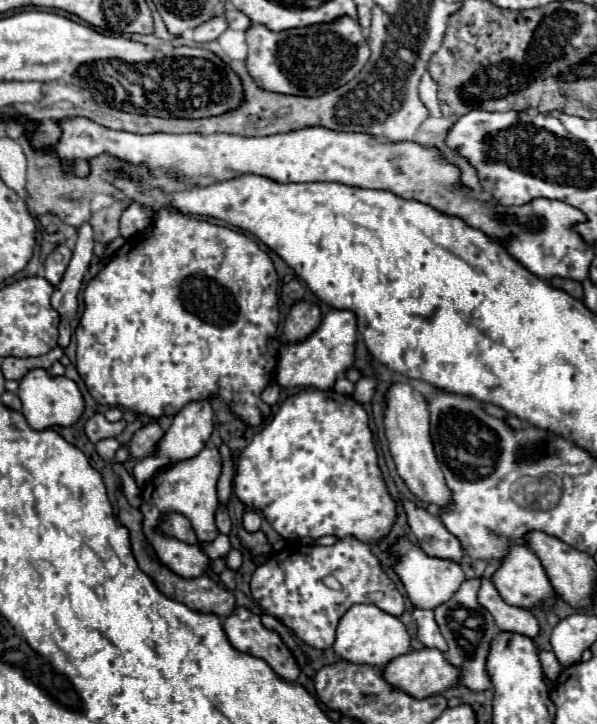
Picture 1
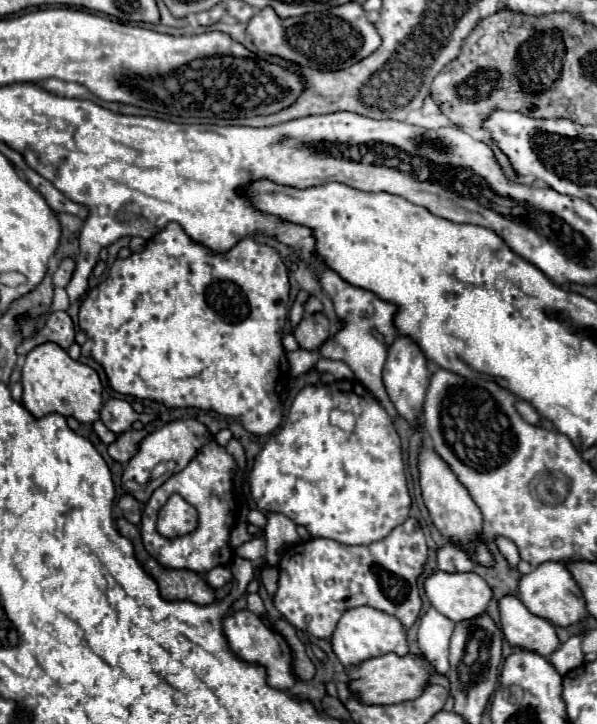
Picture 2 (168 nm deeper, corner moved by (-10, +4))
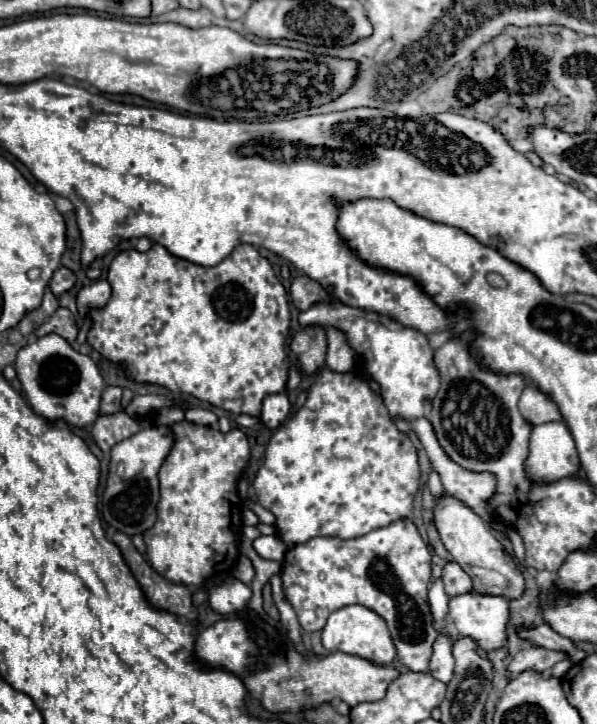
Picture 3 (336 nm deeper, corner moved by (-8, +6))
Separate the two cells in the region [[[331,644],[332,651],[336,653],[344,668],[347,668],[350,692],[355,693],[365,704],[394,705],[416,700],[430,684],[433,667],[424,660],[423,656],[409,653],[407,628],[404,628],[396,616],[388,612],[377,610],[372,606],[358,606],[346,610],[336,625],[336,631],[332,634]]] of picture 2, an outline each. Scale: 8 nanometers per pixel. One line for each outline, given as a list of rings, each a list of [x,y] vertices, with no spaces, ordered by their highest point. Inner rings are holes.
[[[358,606],[346,610],[336,625],[336,631],[332,634],[331,644],[332,651],[336,653],[344,668],[347,668],[347,672],[358,669],[366,660],[384,654],[394,653],[405,656],[409,653],[407,628],[404,628],[396,616],[372,606]]]
[[[389,653],[366,660],[358,669],[351,669],[347,674],[348,686],[350,692],[355,693],[365,704],[394,705],[418,699],[429,686],[432,672],[433,667],[421,655],[408,653],[398,656]]]

